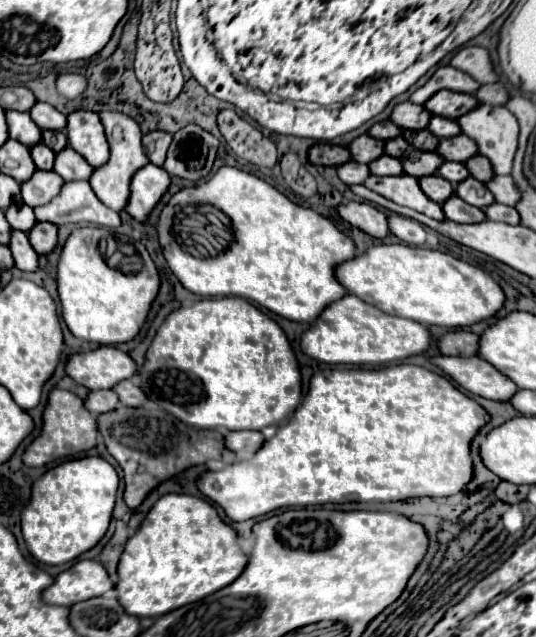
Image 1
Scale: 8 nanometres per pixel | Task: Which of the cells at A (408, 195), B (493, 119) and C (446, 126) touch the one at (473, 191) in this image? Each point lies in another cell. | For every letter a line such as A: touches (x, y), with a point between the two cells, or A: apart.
A: apart
B: apart
C: apart

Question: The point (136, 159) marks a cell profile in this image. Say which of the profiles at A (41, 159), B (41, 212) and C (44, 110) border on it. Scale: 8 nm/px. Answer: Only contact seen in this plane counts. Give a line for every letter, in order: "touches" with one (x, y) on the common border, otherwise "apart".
A: apart
B: touches (99, 198)
C: apart

